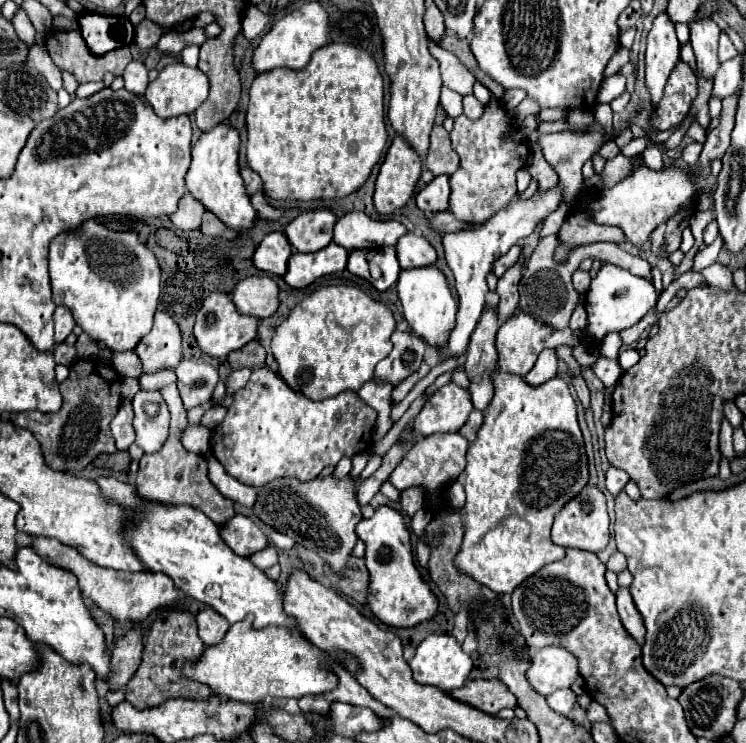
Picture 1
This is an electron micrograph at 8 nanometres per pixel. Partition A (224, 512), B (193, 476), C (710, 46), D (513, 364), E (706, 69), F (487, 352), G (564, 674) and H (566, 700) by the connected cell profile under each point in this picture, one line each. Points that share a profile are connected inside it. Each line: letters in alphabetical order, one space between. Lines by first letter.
A B
C E
D
F
G
H

